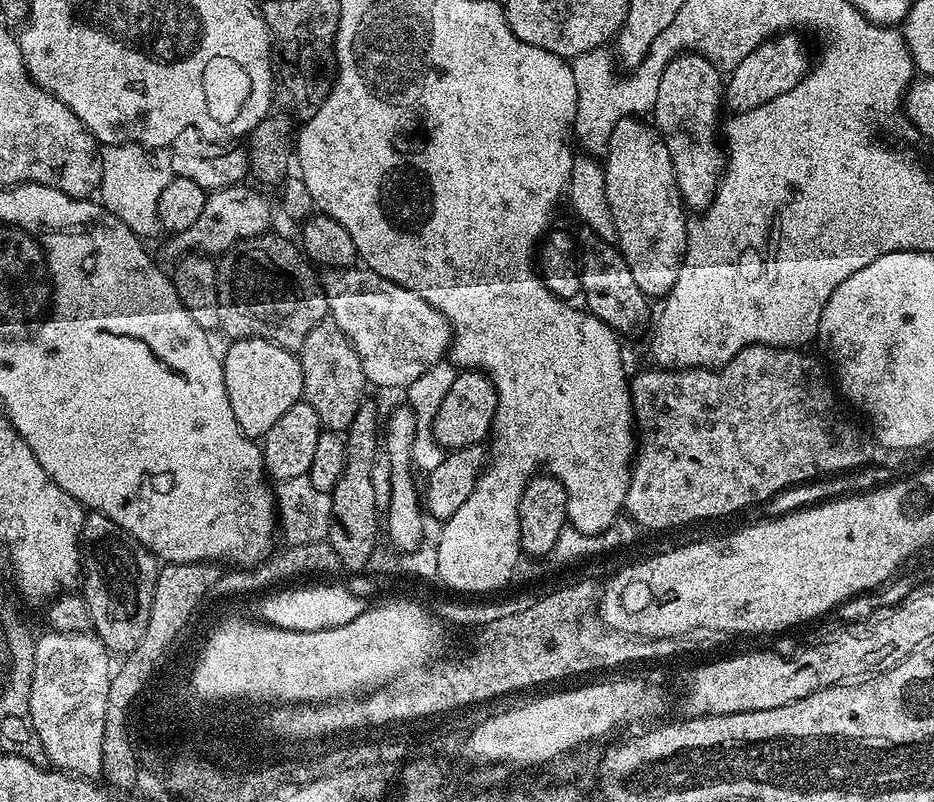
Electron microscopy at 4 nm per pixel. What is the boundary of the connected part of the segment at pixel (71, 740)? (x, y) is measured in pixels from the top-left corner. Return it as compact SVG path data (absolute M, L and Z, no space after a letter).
M48 630L34 643L30 718L44 747L47 763L73 776L99 777L102 773L102 734L106 730L106 698L114 671L110 649L91 631Z

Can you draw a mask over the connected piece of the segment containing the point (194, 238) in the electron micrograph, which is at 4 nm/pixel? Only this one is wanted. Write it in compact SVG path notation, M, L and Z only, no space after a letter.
M233 186L217 188L211 193L206 206L202 206L202 214L198 214L198 222L190 226L190 230L173 235L172 248L176 252L199 249L204 254L223 254L239 240L248 240L252 236L263 236L269 231L268 219L272 212L268 209L268 200L255 187Z

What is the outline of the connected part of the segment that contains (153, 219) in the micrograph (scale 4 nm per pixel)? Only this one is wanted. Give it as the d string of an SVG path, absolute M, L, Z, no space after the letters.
M106 144L100 148L100 186L98 189L99 203L106 211L117 216L135 236L147 238L161 231L160 199L162 190L173 180L174 174L154 172L144 166L148 150L140 144Z

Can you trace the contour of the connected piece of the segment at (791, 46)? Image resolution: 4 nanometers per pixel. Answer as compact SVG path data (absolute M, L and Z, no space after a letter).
M789 30L779 33L770 40L764 40L742 62L738 62L732 69L732 77L727 77L726 87L722 92L725 105L732 107L733 113L749 112L760 108L766 102L794 90L798 82L810 71L808 48L799 31Z

